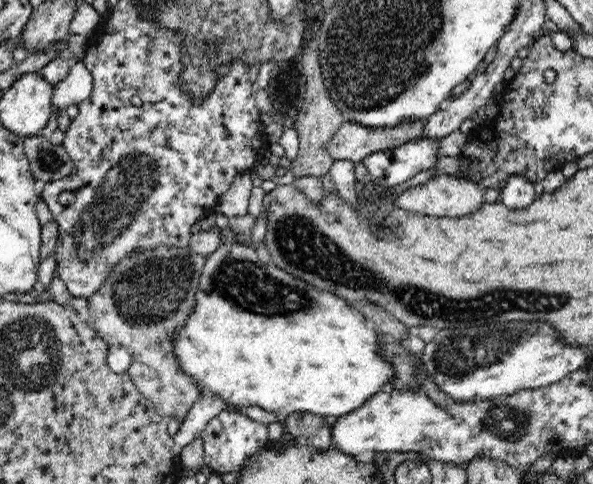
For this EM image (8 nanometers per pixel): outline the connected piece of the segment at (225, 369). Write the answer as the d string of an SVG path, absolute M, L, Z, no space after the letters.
M222 243L214 252L207 255L199 280L199 289L195 294L194 308L188 315L185 324L174 329L171 338L173 338L173 350L175 350L175 359L179 368L191 378L192 382L199 386L202 396L219 396L225 400L226 406L233 404L234 406L241 406L242 409L248 408L248 406L258 406L276 413L280 422L283 422L288 414L296 411L314 413L331 420L344 416L362 406L363 402L367 401L373 394L388 389L388 384L391 384L394 376L392 366L388 366L388 363L384 362L383 358L378 358L379 354L376 354L380 342L378 330L376 328L375 330L368 330L366 320L358 310L350 308L342 298L336 298L330 292L316 290L306 280L288 274L273 263L260 262L256 249L252 250L252 248L248 248L248 245L238 243Z

